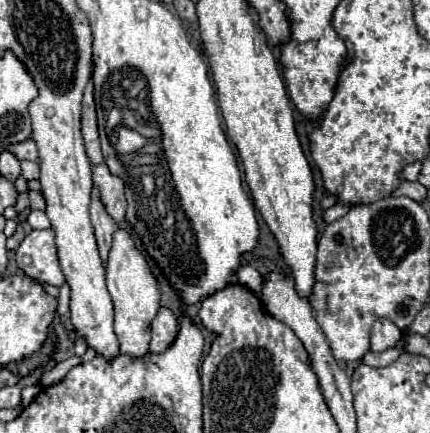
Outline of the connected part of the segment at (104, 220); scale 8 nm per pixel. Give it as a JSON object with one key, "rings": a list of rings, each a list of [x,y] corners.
{"rings":[[[96,188],[92,190],[92,204],[90,204],[90,218],[92,218],[92,226],[96,230],[96,240],[98,240],[98,250],[100,250],[100,258],[102,264],[106,266],[108,260],[108,252],[112,246],[112,236],[118,230],[118,224],[114,220],[110,220],[110,216],[106,214],[106,210],[102,208],[102,202],[98,200],[98,192]]]}

